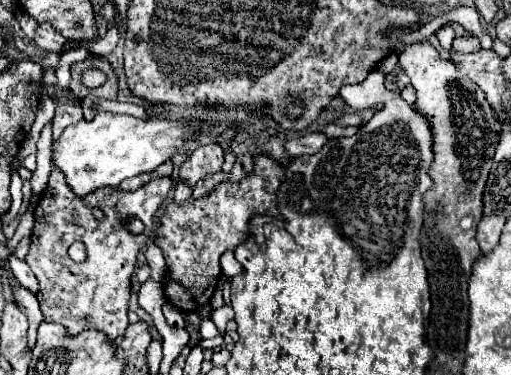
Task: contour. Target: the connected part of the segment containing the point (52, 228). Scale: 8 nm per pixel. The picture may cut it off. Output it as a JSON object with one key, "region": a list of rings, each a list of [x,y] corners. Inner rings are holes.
{"region":[[[53,168],[49,186],[43,198],[35,206],[35,226],[31,234],[31,246],[25,256],[39,282],[37,300],[45,322],[65,326],[69,336],[77,336],[83,330],[99,330],[107,340],[115,342],[123,338],[127,328],[127,304],[131,296],[131,274],[135,270],[135,258],[139,248],[145,246],[153,234],[153,216],[167,198],[173,182],[171,178],[157,178],[143,184],[135,192],[99,190],[87,198],[75,198],[63,182],[63,174]],[[93,208],[101,208],[105,218],[95,220]],[[139,218],[145,224],[141,234],[127,230],[127,220]],[[73,242],[87,246],[87,260],[77,264],[69,258],[67,248]]]}

